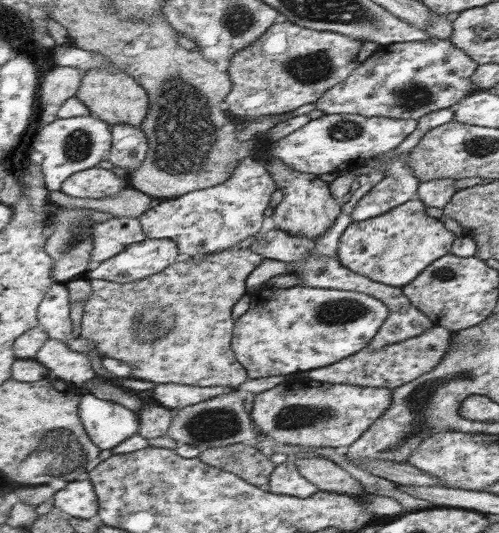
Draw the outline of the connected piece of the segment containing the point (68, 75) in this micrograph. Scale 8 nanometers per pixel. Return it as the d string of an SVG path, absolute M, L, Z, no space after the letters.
M55 66L42 78L40 102L60 106L65 104L78 93L85 73L83 69Z

